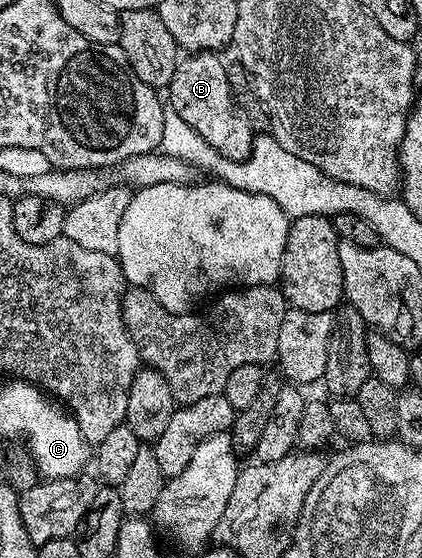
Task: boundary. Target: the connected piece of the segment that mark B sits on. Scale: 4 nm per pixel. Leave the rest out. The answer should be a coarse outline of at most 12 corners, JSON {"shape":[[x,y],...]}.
{"shape":[[213,52],[182,57],[168,105],[232,162],[255,130]]}

